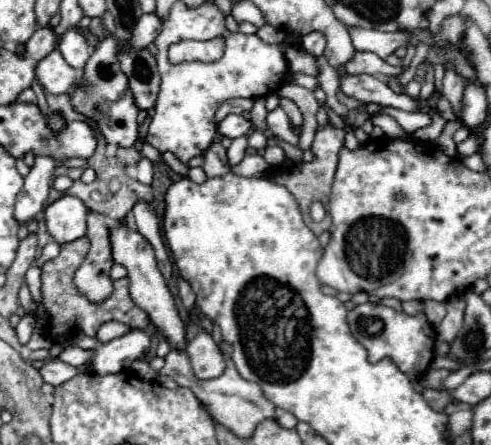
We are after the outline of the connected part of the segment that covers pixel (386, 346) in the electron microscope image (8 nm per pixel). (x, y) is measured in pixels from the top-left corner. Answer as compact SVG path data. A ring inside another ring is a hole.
M360 304L348 312L348 326L354 338L368 350L368 360L378 362L384 356L390 356L396 366L410 378L418 380L432 362L434 356L434 328L428 324L424 314L408 316L404 312L396 312L384 304Z

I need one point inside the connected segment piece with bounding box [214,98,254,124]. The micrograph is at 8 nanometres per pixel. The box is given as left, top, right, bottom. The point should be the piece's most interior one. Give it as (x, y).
(240, 105)

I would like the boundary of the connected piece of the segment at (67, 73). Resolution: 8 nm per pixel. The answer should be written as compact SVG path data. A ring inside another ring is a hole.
M52 50L38 62L36 78L50 94L66 94L74 88L78 72L62 58L60 50Z

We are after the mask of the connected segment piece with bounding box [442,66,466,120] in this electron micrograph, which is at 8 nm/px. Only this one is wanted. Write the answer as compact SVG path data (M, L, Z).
M448 66L446 68L446 76L444 76L444 86L442 86L442 96L448 98L448 102L452 104L452 110L454 110L458 120L460 120L460 106L462 106L464 86L466 86L464 80Z

